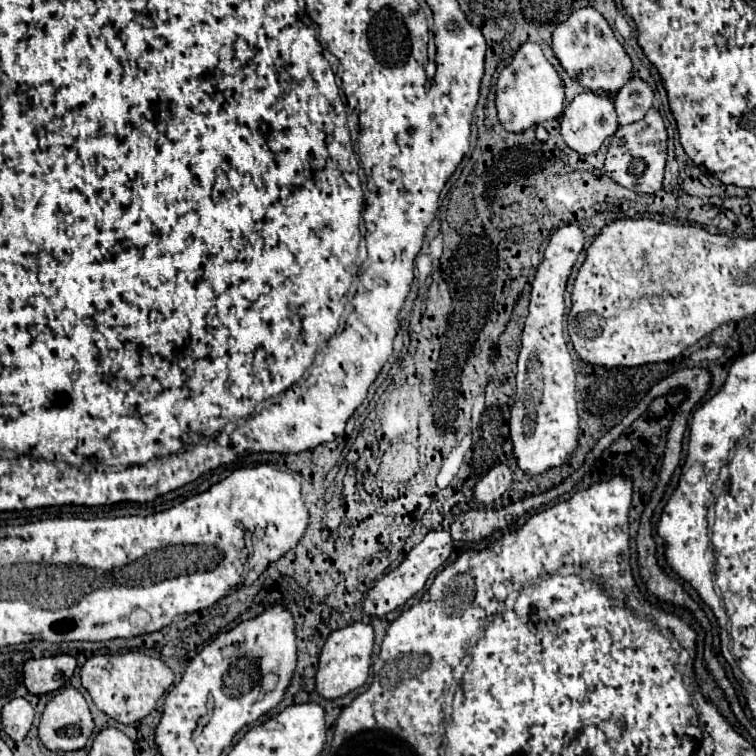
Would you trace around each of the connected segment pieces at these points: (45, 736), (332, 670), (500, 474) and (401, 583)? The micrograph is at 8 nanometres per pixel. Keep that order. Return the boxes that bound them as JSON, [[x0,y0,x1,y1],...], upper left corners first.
[[38,687,94,751],[316,621,374,699],[472,465,512,505],[364,531,452,615]]

